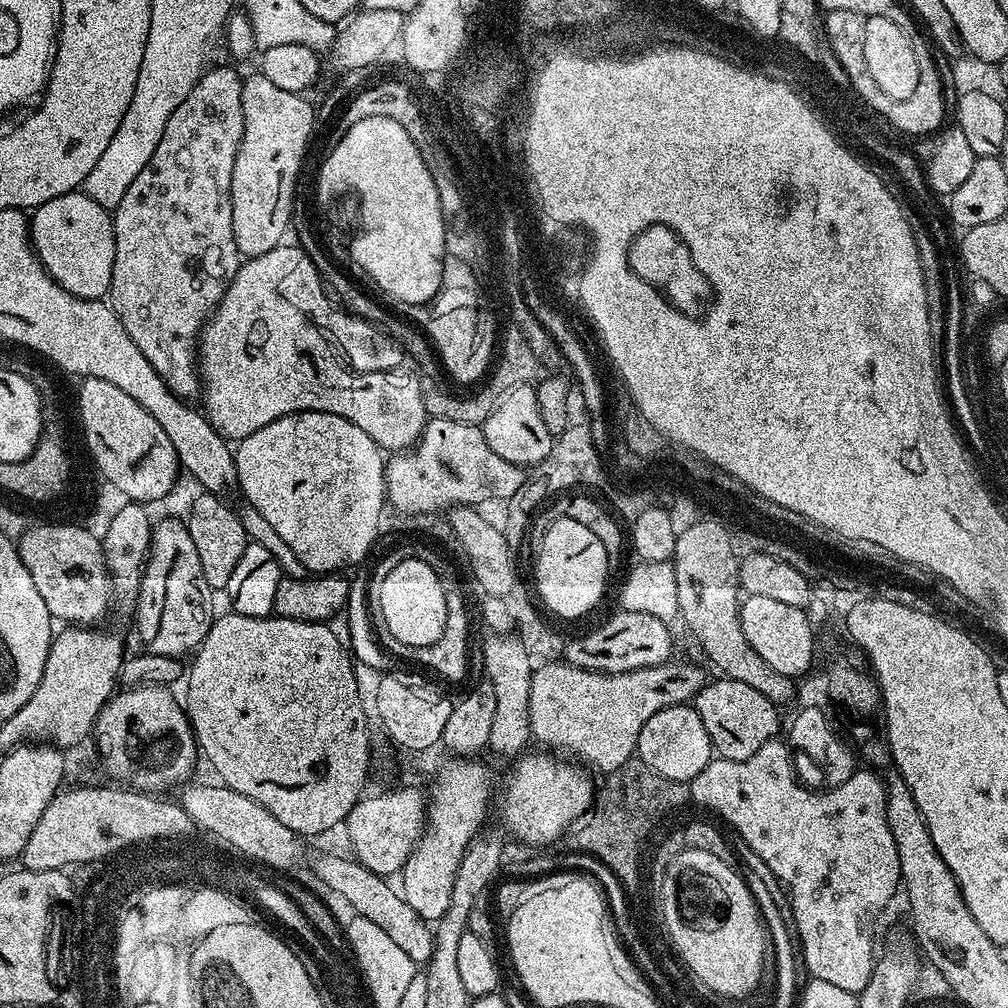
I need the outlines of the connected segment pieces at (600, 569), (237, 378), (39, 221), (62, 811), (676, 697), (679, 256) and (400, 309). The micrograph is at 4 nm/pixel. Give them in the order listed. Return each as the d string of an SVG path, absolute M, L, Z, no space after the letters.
M568 515L556 520L545 536L542 537L540 544L535 549L536 552L536 588L540 591L540 600L556 616L561 616L564 620L576 620L579 616L584 616L600 599L604 596L604 583L608 580L608 555L598 542L597 536L586 530L582 522L574 522Z
M270 250L261 256L245 259L228 283L216 311L200 330L198 371L204 400L202 411L216 433L229 442L239 442L254 434L254 430L262 430L262 426L270 426L270 422L283 416L295 412L325 412L354 422L358 430L366 430L371 440L389 453L411 449L424 433L426 423L421 377L411 376L405 370L353 371L334 351L329 337L306 314L297 307L288 308L288 304L276 296L276 280L272 280L272 272L276 272L272 264L280 264L276 256L284 256L284 252Z
M82 190L67 192L58 198L50 198L38 206L30 216L30 239L36 256L44 268L70 294L83 300L98 300L108 295L110 278L114 274L114 230L109 209L98 206Z
M76 786L69 787L69 790L61 790L57 792L56 797L50 802L50 806L46 806L45 812L42 813L42 818L38 818L38 826L34 826L33 833L30 834L29 841L26 842L24 847L24 854L22 857L23 867L27 870L64 870L70 866L77 866L82 859L88 857L98 856L101 853L108 852L109 850L116 850L117 845L124 844L125 841L138 840L140 837L149 837L152 839L170 839L172 837L187 837L194 828L194 823L190 818L190 814L186 814L186 810L175 800L164 800L168 798L161 798L156 794L146 794L143 797L134 795L125 795L121 792L107 792L107 791L94 791L94 792L79 792Z
M555 662L533 671L528 709L535 742L537 740L540 743L537 745L560 754L567 754L572 758L584 756L583 763L589 769L597 768L601 774L618 770L627 760L633 759L638 734L642 734L642 726L646 726L646 722L650 722L650 718L654 718L658 710L666 710L675 704L689 703L703 690L706 683L703 670L696 664L676 663L659 664L653 668L643 668L613 676L605 672L591 672L567 662Z
M661 224L642 230L642 234L634 238L628 251L628 265L632 267L632 272L636 276L660 289L668 303L687 316L695 317L713 295L708 279L700 273L698 266L694 266L694 258L684 245L684 241L680 239L680 235Z
M440 289L437 297L431 302L397 301L394 307L397 308L397 313L425 332L431 345L436 346L447 372L456 381L472 384L485 377L491 367L496 348L494 318L490 310L484 314L476 314L474 306L470 306L468 310L458 310L452 305L452 298L448 298L448 290L443 289Z

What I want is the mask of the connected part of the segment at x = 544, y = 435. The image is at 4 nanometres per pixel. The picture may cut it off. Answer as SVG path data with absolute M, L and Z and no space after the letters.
M523 384L510 390L501 400L491 405L488 417L484 419L482 431L490 450L494 450L498 458L506 458L506 462L521 466L541 464L550 454L554 443L550 430L546 430L546 422L542 422L536 390L532 384Z

